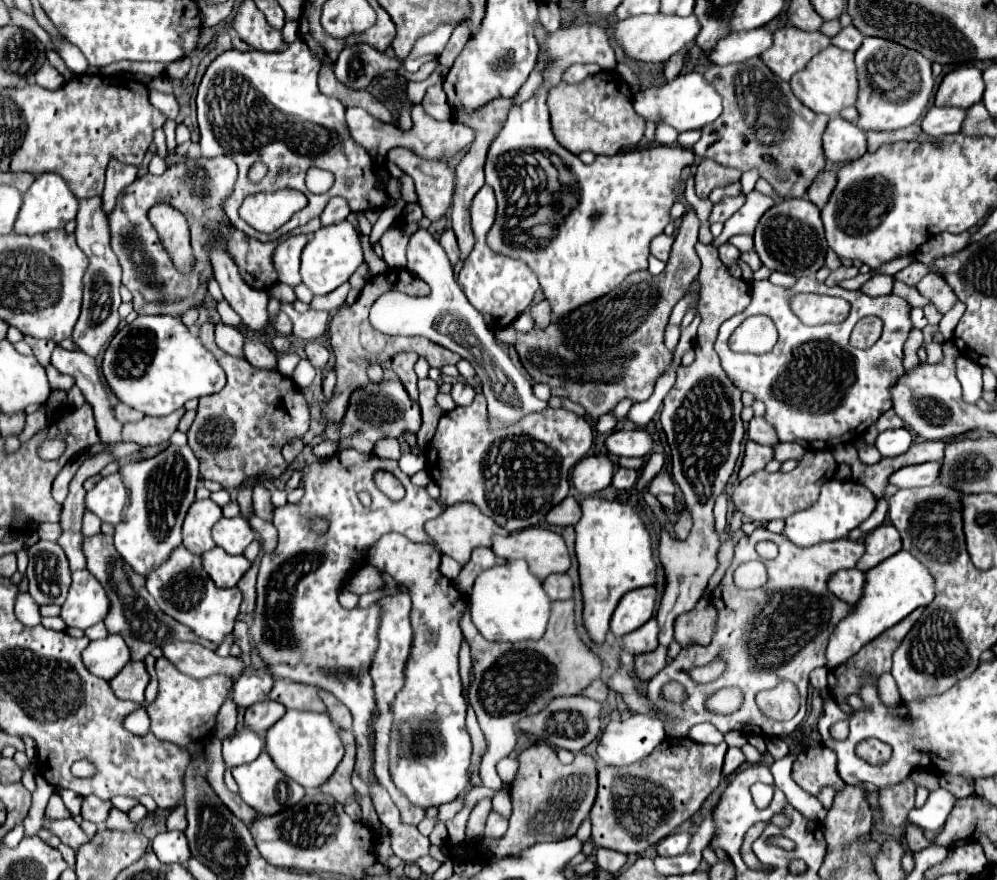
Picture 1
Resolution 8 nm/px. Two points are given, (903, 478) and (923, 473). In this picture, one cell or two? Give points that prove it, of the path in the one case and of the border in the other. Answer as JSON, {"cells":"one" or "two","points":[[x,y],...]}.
{"cells":"one","points":[[913,477]]}

